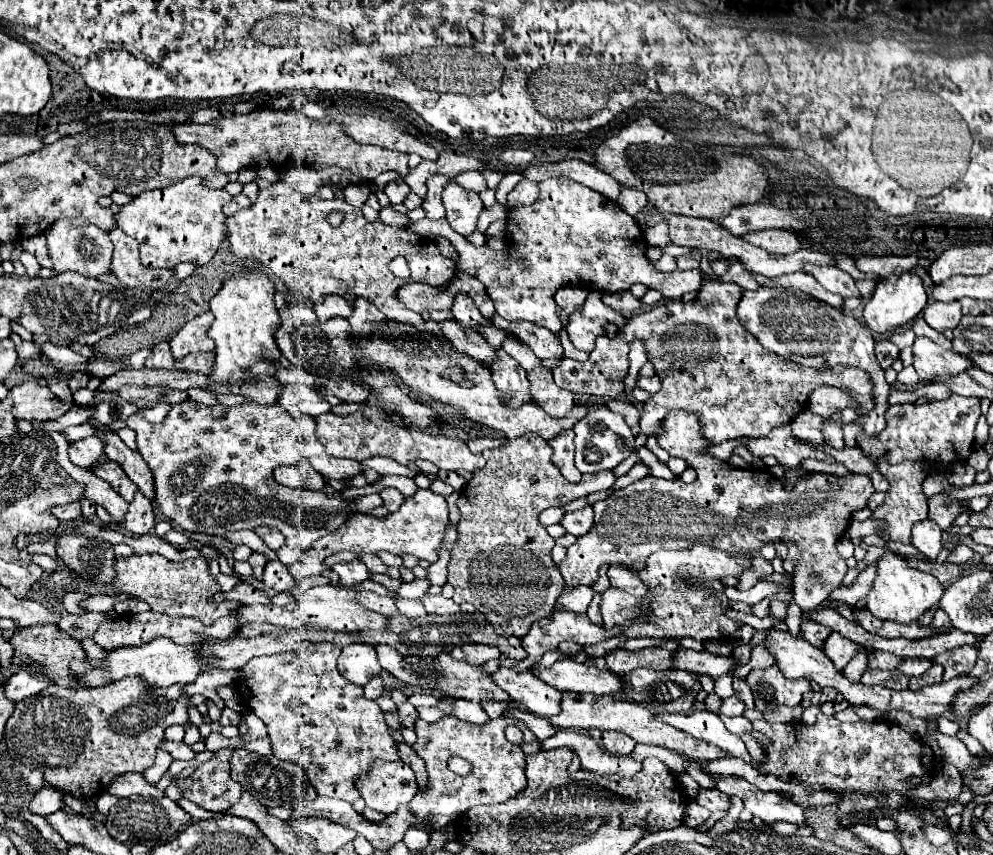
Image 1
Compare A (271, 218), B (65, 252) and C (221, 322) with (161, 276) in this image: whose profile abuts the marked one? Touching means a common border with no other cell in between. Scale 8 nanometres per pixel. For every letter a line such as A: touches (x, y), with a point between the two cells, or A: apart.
A: apart
B: touches (112, 251)
C: apart

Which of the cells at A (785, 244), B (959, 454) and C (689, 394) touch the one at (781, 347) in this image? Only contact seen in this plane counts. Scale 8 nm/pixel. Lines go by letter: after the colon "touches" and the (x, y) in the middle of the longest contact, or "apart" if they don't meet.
A: apart
B: touches (882, 429)
C: touches (793, 360)

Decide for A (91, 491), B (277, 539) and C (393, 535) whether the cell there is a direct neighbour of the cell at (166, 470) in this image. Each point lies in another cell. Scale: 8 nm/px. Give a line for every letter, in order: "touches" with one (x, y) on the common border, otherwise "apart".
A: apart
B: touches (278, 530)
C: touches (320, 537)

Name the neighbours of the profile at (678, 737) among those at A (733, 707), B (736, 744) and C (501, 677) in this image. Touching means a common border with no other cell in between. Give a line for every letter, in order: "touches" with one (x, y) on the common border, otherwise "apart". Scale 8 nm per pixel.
A: apart
B: touches (692, 735)
C: touches (559, 705)

